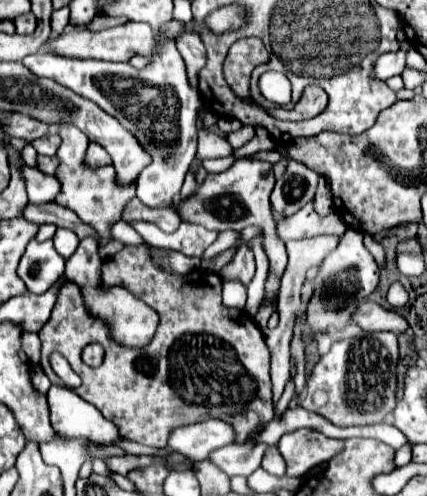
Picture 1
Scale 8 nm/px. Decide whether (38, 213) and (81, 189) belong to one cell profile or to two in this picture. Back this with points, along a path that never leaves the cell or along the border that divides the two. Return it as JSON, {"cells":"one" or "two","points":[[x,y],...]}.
{"cells":"two","points":[[54,202],[67,207],[67,209],[71,209],[71,211],[74,211],[79,216],[83,223],[88,223],[94,228]]}

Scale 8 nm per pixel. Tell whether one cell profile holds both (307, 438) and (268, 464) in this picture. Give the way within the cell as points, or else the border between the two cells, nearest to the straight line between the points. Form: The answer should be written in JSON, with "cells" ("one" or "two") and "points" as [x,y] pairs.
{"cells":"two","points":[[278,444],[279,451],[281,452],[281,455],[283,456],[283,459],[286,463],[286,476]]}

